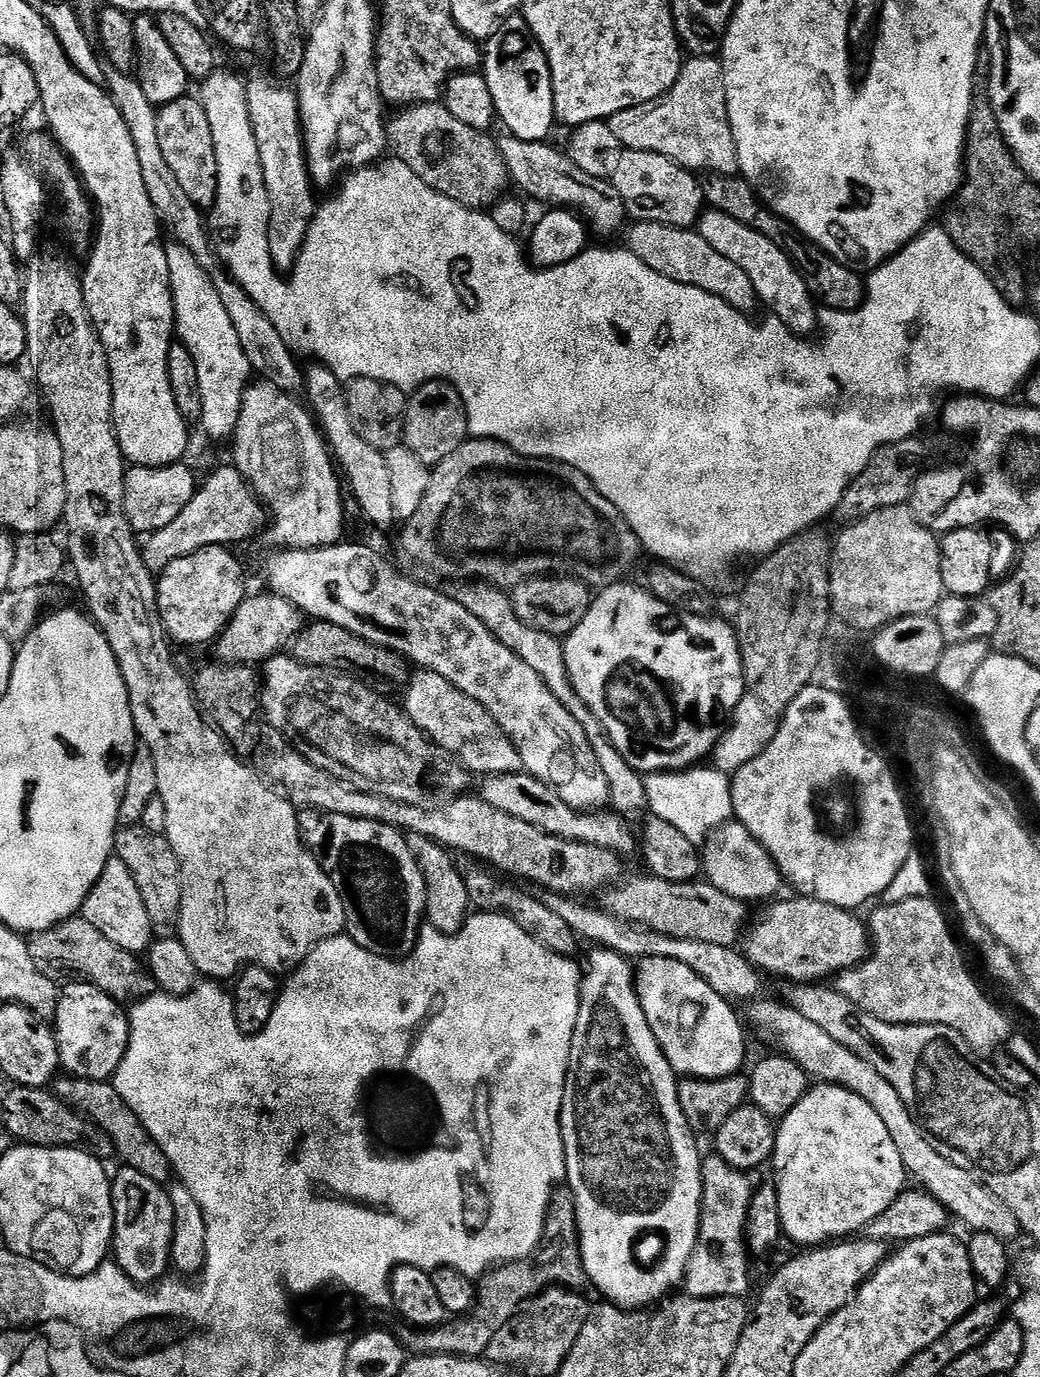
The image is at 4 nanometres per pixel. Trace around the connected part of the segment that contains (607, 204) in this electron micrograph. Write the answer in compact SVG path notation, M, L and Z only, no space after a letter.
M504 134L504 137L499 137L498 143L511 183L515 187L517 184L525 192L525 197L533 196L538 203L548 204L544 206L578 212L595 235L597 232L600 236L612 236L620 227L625 227L624 202L611 179L586 173L571 161L567 151L560 149L559 152L552 142L526 142L517 136Z

